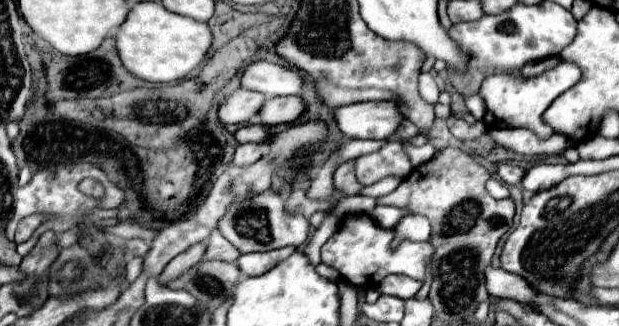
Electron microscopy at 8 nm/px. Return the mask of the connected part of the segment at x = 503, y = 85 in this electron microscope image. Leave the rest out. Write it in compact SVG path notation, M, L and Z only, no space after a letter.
M561 60L561 64L557 68L553 68L549 74L541 74L537 78L513 78L507 74L495 74L495 76L487 76L479 88L481 98L485 100L487 112L485 112L485 124L489 128L497 128L497 126L507 126L507 128L529 128L533 130L539 138L549 138L553 134L553 128L547 126L547 122L543 120L543 112L549 108L549 104L563 94L565 90L569 90L577 80L581 78L581 72L577 66Z

